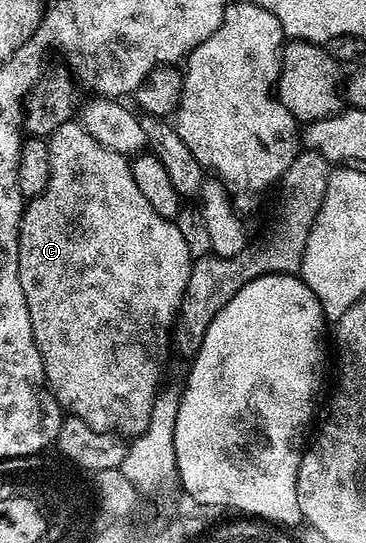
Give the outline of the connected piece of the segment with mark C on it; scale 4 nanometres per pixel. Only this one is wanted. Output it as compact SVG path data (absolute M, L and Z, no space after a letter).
M73 118L66 126L59 128L48 140L50 150L50 182L42 194L31 197L25 203L24 217L20 222L20 277L22 278L22 294L26 294L26 306L30 310L30 326L34 334L34 342L40 351L44 376L48 387L59 402L61 409L69 415L81 417L92 428L101 431L119 430L121 435L139 436L149 424L149 416L153 402L160 390L162 364L166 354L170 352L170 337L173 325L180 312L180 303L186 294L186 286L190 282L190 270L194 257L182 239L182 230L173 221L162 218L150 202L146 202L142 190L138 190L138 182L134 182L132 165L122 155L106 146L102 146L84 129L79 119Z

